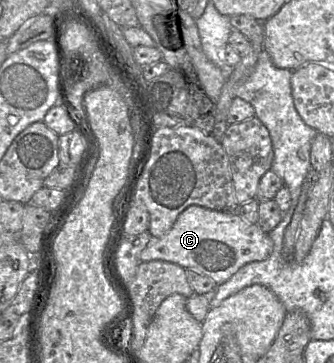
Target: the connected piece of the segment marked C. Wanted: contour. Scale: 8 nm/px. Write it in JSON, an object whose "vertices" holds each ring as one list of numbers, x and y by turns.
{"vertices":[[191,205,181,212,172,228,161,238,152,238,140,254,141,262,162,260,193,269,208,276,216,284,221,285,234,275,241,267,253,262,267,259,273,250,273,242,268,233,261,230,258,224,250,224,243,220,236,211,217,211,198,205]]}

